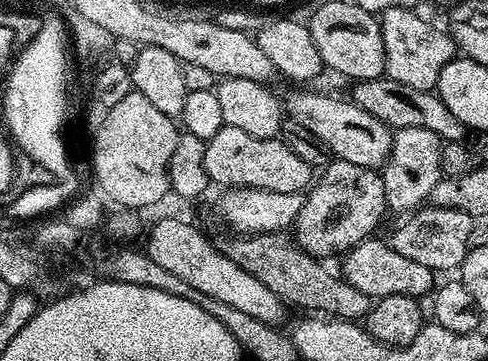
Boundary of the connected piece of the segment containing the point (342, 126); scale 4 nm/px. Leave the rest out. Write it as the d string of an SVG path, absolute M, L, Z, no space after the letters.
M290 92L284 96L284 112L289 119L312 130L312 134L316 134L316 138L329 148L331 157L378 170L390 156L394 132L380 122L380 118L372 118L368 110L360 110L353 99L341 100L338 96L325 96L322 92Z

